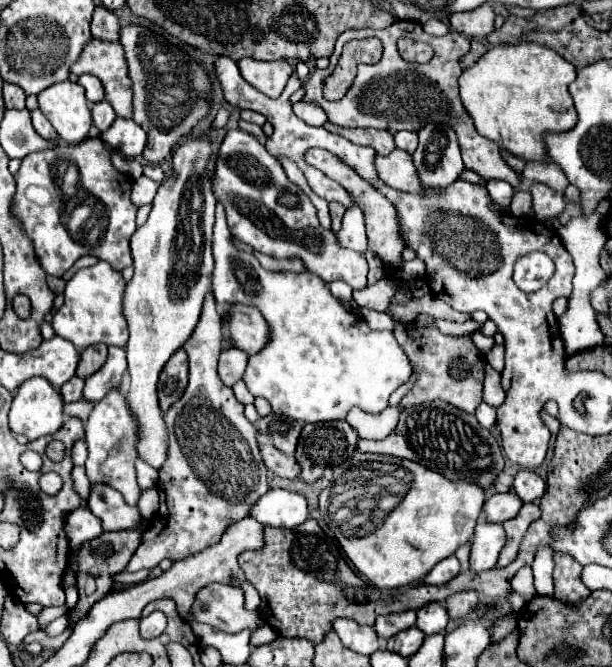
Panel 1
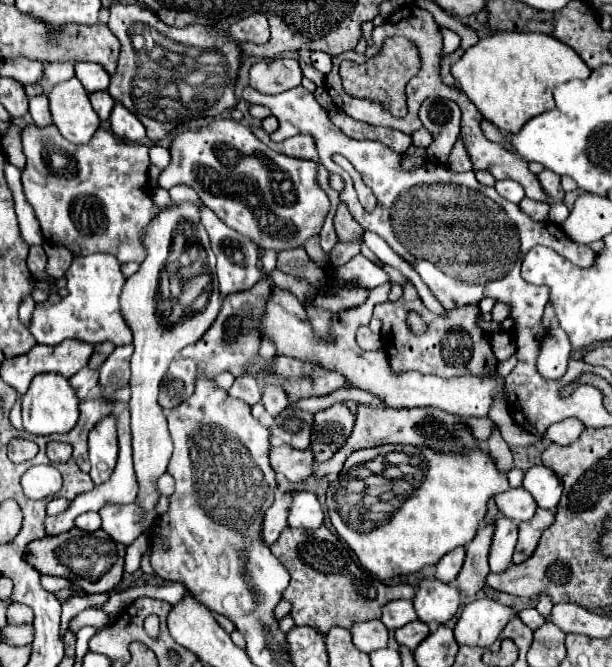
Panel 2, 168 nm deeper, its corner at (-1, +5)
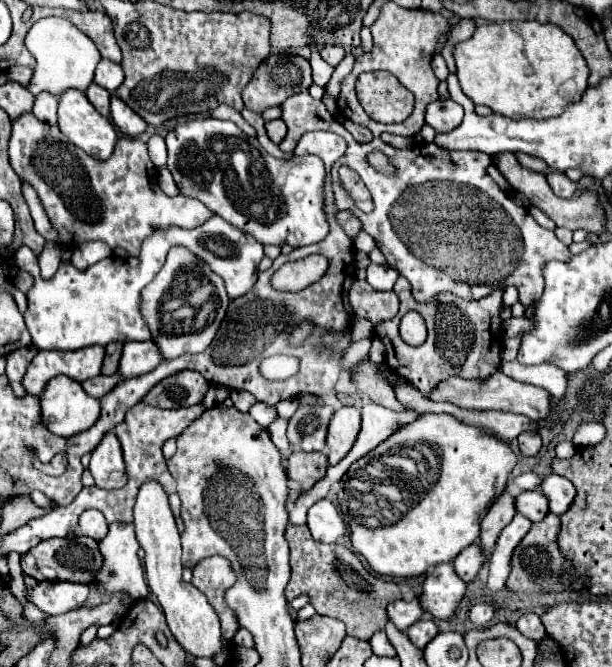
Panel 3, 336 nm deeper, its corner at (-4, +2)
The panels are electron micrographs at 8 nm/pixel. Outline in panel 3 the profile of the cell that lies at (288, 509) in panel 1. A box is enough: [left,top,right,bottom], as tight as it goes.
[307,499,347,543]

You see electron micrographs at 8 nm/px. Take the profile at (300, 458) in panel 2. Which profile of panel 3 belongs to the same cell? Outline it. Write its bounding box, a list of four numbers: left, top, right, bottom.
[287,451,327,489]

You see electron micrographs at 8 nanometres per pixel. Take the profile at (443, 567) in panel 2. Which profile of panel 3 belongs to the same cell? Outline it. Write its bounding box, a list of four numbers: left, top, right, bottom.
[453,543,485,581]

